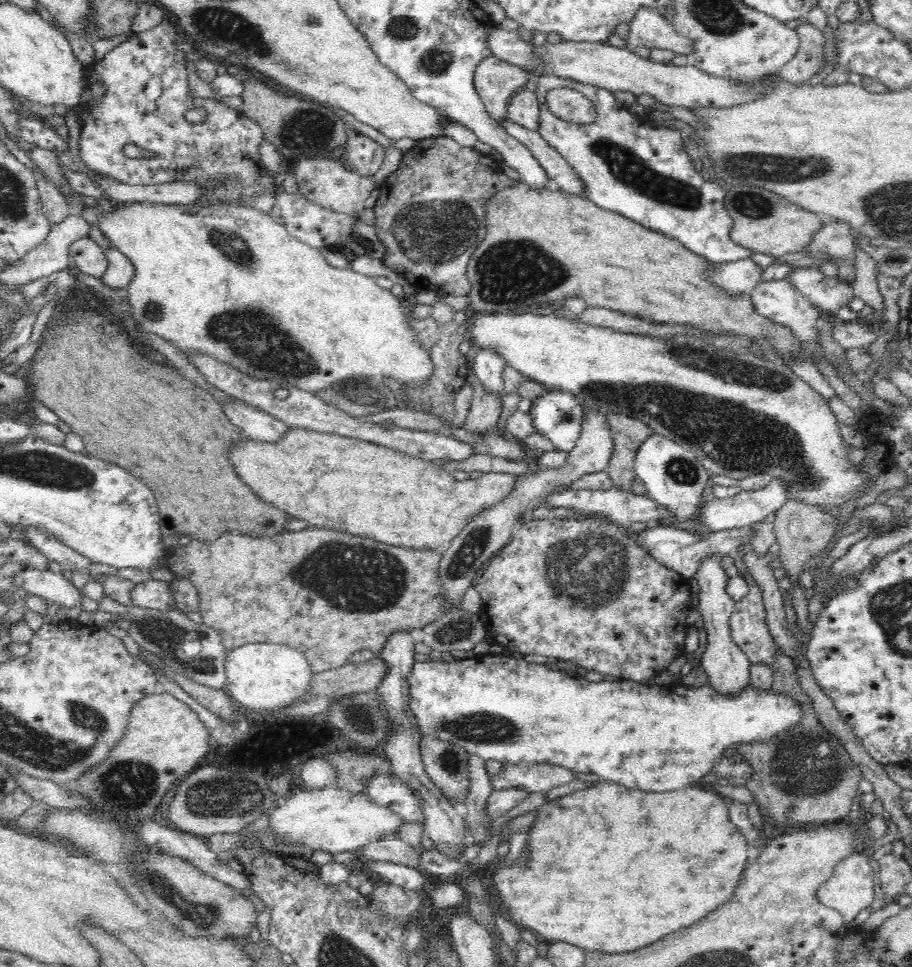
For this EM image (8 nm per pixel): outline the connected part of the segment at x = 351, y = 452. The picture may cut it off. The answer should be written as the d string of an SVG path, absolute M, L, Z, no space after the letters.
M294 427L288 437L277 444L258 443L249 438L245 440L248 442L242 444L244 448L236 452L236 468L240 468L244 482L270 504L284 508L292 517L306 520L314 527L324 526L336 532L348 532L388 546L413 550L436 551L438 546L451 544L476 516L502 502L515 481L512 473L495 471L484 473L477 479L458 481L453 472L405 452L298 427Z

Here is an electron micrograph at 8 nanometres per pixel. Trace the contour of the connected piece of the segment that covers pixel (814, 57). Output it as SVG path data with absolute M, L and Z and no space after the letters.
M806 19L798 28L801 43L795 57L782 68L780 78L791 84L801 84L810 80L812 76L826 70L826 37L824 32L809 24Z

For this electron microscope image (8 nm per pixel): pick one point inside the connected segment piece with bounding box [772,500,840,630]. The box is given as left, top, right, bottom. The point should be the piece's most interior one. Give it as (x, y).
(802, 531)

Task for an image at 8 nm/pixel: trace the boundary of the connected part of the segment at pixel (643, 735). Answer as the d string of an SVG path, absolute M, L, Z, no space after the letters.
M467 654L457 656L452 662L415 662L405 682L405 708L413 716L420 739L427 736L449 742L484 762L497 760L512 766L538 763L564 765L574 772L593 773L600 780L646 792L666 792L696 784L711 772L713 764L726 748L765 741L782 729L791 727L801 715L795 700L785 694L753 686L748 686L738 698L729 698L715 694L707 683L699 688L690 688L681 682L673 687L650 688L645 683L612 678L594 683L582 676L503 654Z

